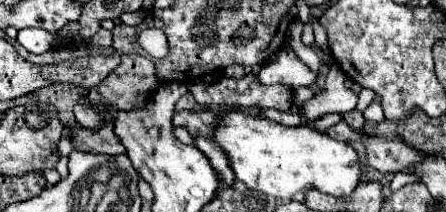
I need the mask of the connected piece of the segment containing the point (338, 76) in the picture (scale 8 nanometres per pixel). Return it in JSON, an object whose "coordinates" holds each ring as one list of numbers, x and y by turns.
{"coordinates":[[332,65,328,75,326,75,326,85,324,89,314,95,312,99,298,103,294,97,290,101,292,107,300,109,300,115,308,121,314,123,326,113,348,113,354,111,358,103,358,95,344,85,344,73,338,69,338,65]]}

